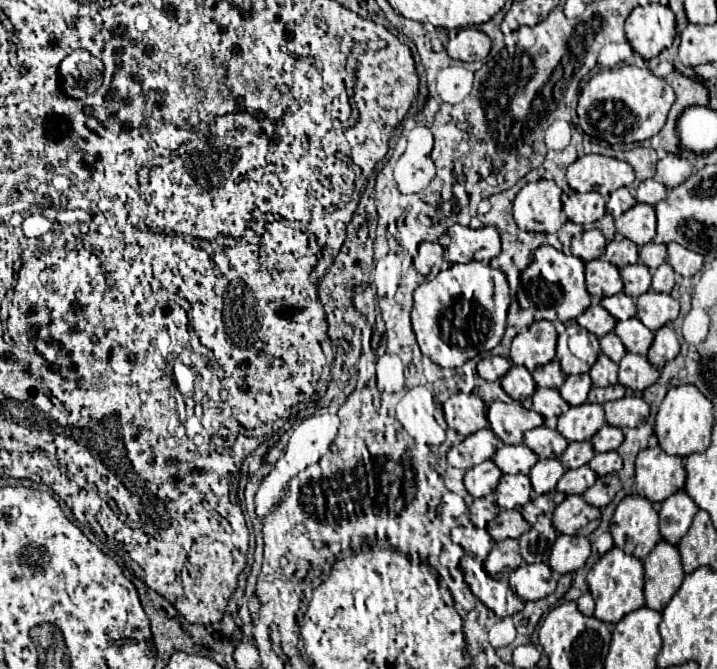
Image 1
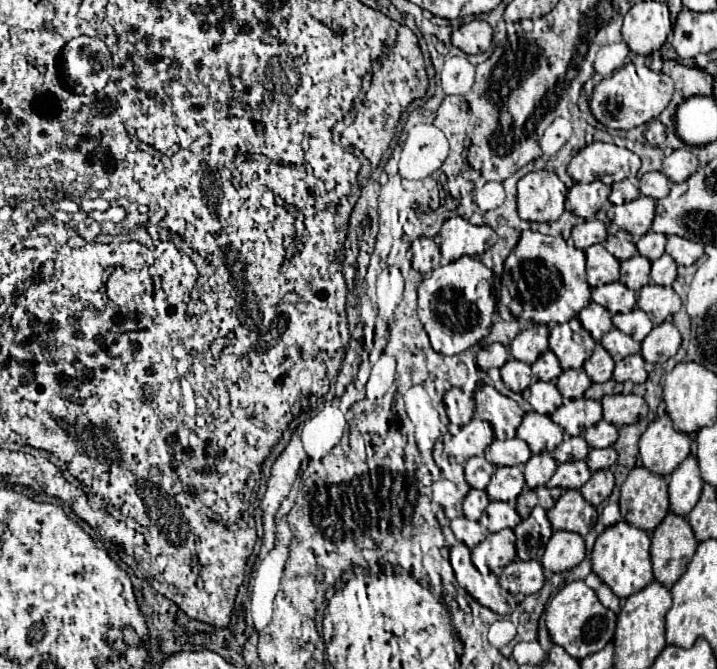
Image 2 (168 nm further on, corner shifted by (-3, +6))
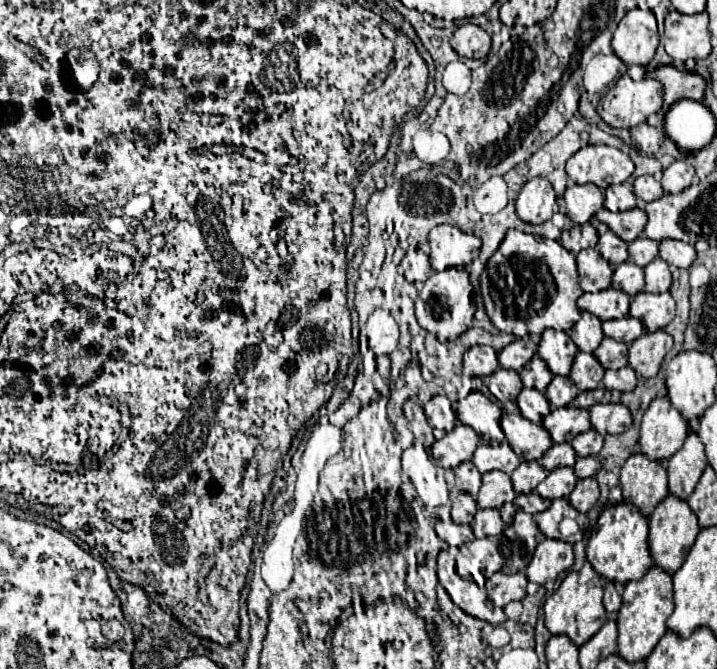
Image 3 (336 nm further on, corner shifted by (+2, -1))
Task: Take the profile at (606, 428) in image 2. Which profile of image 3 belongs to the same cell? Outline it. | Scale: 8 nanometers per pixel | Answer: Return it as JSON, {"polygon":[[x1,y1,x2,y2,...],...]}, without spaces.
{"polygon":[[589,429,585,433,579,433,573,441,571,441,575,453,579,457,587,457,587,455,597,455,603,447,603,437,595,431,595,429]]}

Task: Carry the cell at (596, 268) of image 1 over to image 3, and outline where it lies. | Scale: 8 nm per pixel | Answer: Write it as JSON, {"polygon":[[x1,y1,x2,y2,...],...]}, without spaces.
{"polygon":[[595,249,579,251,577,271,579,271,579,285,583,291,597,293,611,287,613,267]]}

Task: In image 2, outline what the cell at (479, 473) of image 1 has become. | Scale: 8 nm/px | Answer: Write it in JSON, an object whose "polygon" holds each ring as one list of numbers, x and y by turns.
{"polygon":[[474,456,464,464,464,474,466,474,466,482,472,488,486,488,494,470,498,466,494,466,492,462,488,462,484,456]]}

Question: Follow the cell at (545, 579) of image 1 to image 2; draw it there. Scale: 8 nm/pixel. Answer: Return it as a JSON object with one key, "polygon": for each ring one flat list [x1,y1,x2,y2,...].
{"polygon":[[514,560,502,570,500,584,510,592,510,594,536,594,542,590,546,578,544,578,544,568,538,560]]}

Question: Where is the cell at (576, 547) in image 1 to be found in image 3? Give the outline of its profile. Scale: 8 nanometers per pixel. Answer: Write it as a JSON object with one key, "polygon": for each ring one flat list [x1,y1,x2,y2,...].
{"polygon":[[545,539,537,545,537,549,533,553,533,559,527,565,527,579,537,583,537,585,545,585,547,581,555,581,555,577,561,571,571,569,571,565,573,565,573,547,565,541,559,541,559,539]]}

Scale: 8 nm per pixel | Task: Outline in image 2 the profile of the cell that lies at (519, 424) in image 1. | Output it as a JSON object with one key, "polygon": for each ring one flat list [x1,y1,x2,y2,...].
{"polygon":[[482,386,476,392,476,418,490,422,498,440,516,436,524,410,512,398,500,394,494,386]]}

